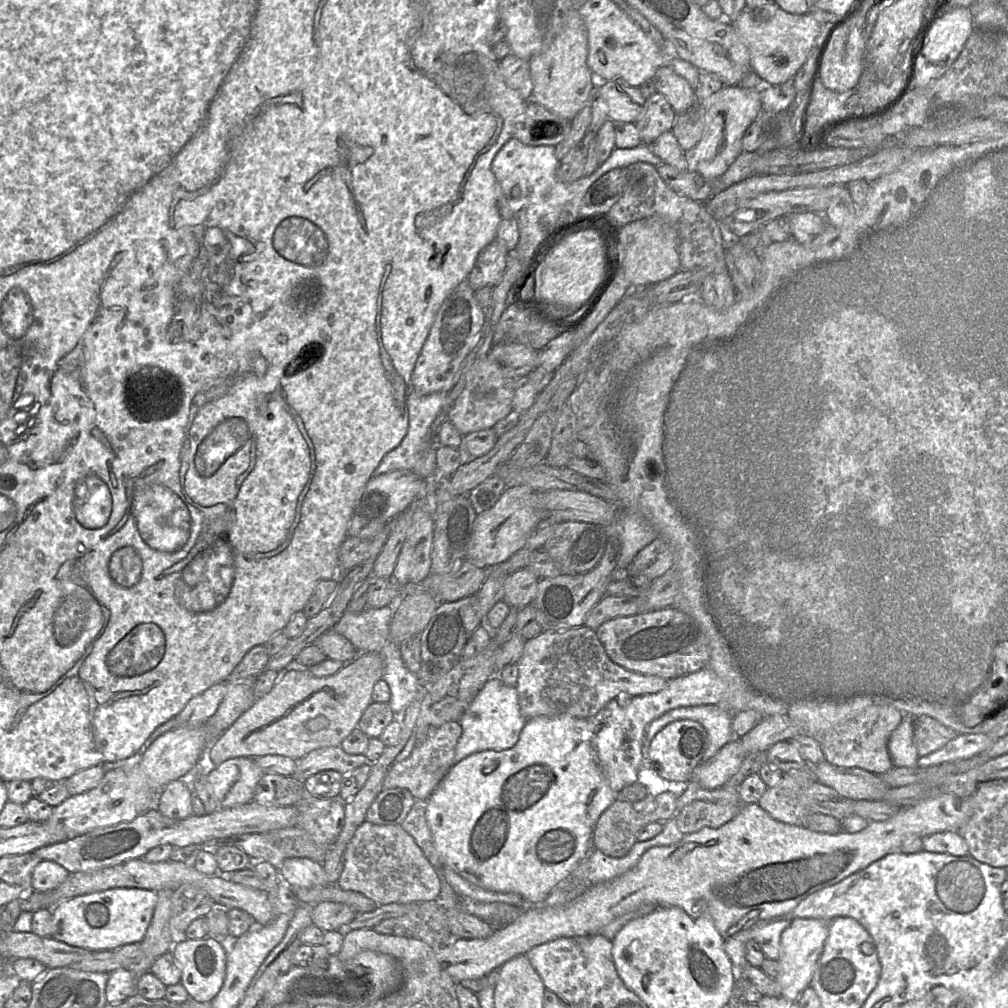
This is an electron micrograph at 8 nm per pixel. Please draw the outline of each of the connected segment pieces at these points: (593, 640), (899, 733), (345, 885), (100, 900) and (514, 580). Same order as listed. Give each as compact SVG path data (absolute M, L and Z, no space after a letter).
M585 624L564 631L542 631L526 640L517 665L516 689L520 711L526 720L561 714L591 718L619 694L652 694L664 689L668 682L660 676L641 674L614 663L596 630Z
M904 715L901 723L891 733L888 749L894 766L914 767L919 755L914 740L913 717Z
M364 821L356 830L344 852L344 867L337 881L342 890L359 892L377 904L410 903L436 900L440 893L437 872L414 838L398 825L377 825Z
M115 888L64 900L52 909L52 938L92 952L113 951L127 944L141 943L151 923L156 904L157 893L138 888Z
M523 567L507 577L503 600L511 607L522 608L532 603L538 590L539 577Z

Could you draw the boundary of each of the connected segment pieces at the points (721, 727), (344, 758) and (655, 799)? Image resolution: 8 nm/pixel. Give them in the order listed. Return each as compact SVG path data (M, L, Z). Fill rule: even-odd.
M720 705L675 708L650 722L645 732L645 739L649 743L669 723L686 719L697 721L708 734L708 747L703 756L703 761L705 761L712 758L734 738L732 730L733 715Z
M340 746L325 747L311 751L296 761L292 777L304 783L309 777L326 770L346 774L368 763L364 754L351 755Z
M665 791L658 795L647 795L644 799L629 802L616 799L597 820L593 835L592 849L599 850L611 857L623 857L633 847L639 831L649 823L665 822L671 819L678 811L678 796L674 791Z

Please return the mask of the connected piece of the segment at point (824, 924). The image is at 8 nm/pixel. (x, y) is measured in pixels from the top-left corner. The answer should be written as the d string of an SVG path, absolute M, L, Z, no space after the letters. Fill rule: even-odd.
M795 918L782 932L780 940L780 971L774 978L781 988L781 997L798 1000L801 992L811 984L819 957L828 937L830 920Z

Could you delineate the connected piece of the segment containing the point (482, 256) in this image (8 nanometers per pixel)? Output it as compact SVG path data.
M496 239L479 254L467 281L473 291L495 287L507 267L509 251Z

